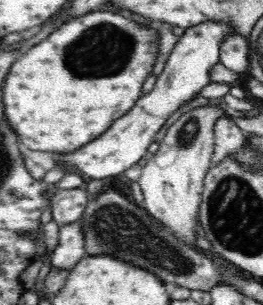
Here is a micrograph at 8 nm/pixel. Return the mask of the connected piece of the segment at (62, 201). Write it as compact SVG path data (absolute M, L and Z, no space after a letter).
M83 186L60 190L51 198L52 219L60 226L76 222L82 218L89 201L88 192Z

